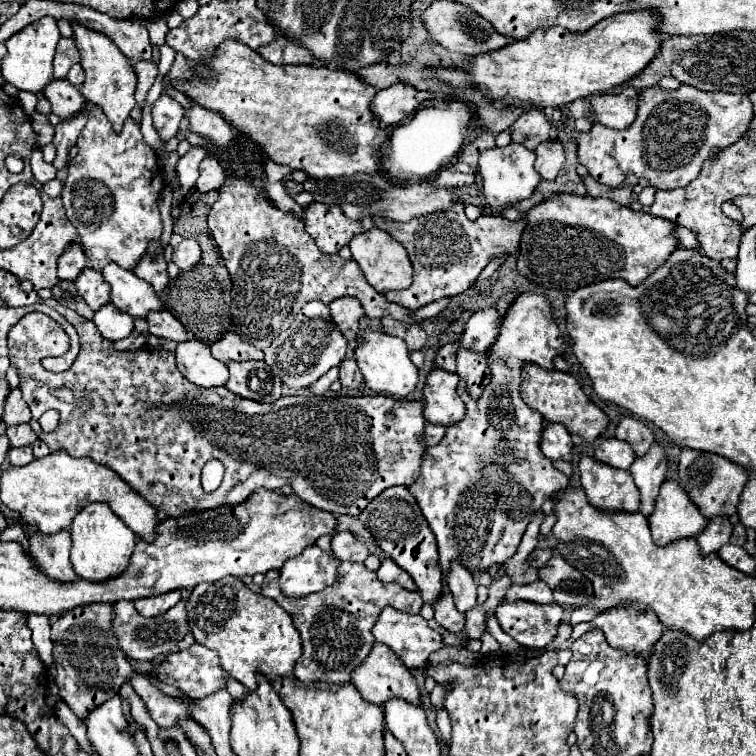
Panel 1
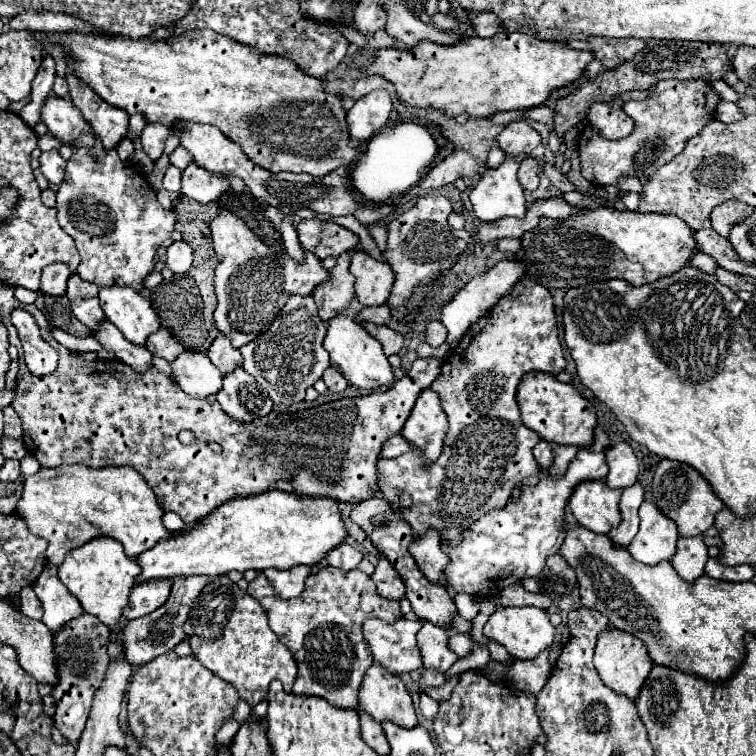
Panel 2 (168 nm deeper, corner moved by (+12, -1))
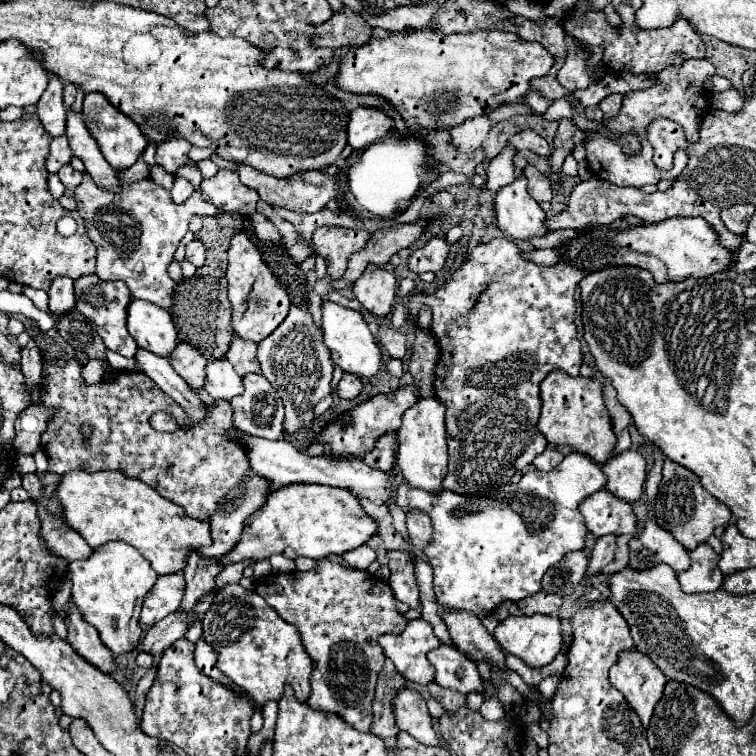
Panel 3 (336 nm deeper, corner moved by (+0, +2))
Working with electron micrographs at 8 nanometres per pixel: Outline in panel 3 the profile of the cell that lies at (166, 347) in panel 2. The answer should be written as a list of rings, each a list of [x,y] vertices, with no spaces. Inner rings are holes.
[[[180,343],[176,347],[176,353],[172,353],[172,367],[174,371],[192,387],[192,389],[202,389],[204,379],[206,379],[206,359],[192,349],[188,343]]]

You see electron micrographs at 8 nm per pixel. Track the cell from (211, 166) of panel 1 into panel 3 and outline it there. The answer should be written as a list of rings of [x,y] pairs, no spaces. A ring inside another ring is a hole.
[[[218,171],[216,177],[202,181],[202,193],[210,195],[212,203],[222,211],[238,211],[248,215],[256,209],[258,193],[240,183],[234,171]]]

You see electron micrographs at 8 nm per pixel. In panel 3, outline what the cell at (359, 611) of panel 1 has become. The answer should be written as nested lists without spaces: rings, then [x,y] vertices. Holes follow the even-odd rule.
[[[318,559],[316,565],[310,571],[296,571],[296,573],[270,573],[266,577],[256,579],[254,591],[266,599],[266,603],[290,625],[294,625],[300,635],[302,643],[308,651],[308,655],[314,661],[310,685],[312,695],[308,699],[308,705],[316,711],[324,713],[336,713],[342,717],[348,725],[352,725],[358,731],[370,733],[372,725],[372,699],[374,699],[374,687],[378,679],[378,671],[384,663],[384,651],[378,645],[378,637],[392,633],[398,635],[406,619],[402,613],[396,611],[396,599],[388,583],[370,577],[366,571],[358,569],[346,569],[338,561],[332,559]]]

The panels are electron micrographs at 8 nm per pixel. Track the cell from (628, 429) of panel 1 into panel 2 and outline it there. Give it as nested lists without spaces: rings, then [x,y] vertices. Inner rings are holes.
[[[622,440],[614,446],[610,446],[606,450],[606,460],[608,460],[608,476],[606,476],[606,484],[610,488],[626,488],[628,484],[634,484],[640,472],[640,464],[638,458],[632,450],[632,446]]]

